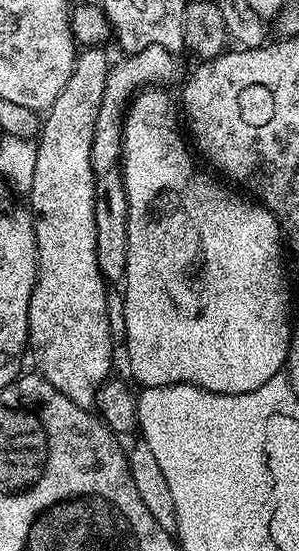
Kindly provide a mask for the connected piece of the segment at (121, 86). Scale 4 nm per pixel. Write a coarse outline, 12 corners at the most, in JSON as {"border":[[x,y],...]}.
{"border":[[157,45],[121,58],[108,70],[92,170],[121,160],[128,102],[145,87],[167,86],[177,54]]}

